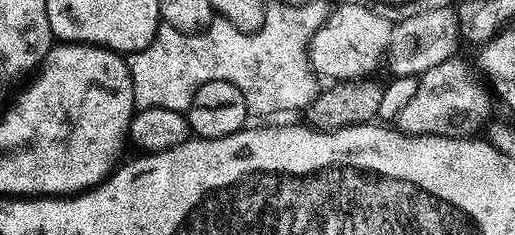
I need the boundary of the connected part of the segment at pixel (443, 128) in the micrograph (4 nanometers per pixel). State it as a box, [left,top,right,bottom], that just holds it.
[397,56,492,138]

